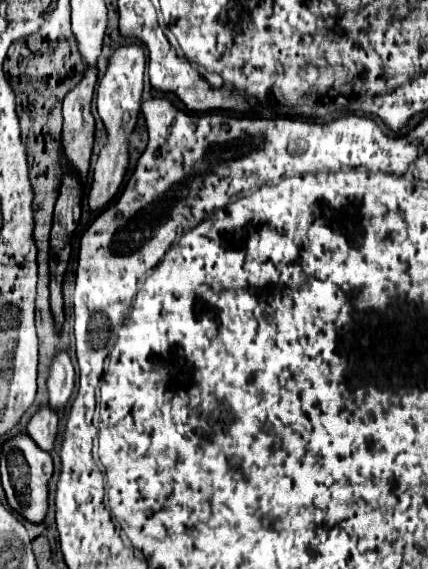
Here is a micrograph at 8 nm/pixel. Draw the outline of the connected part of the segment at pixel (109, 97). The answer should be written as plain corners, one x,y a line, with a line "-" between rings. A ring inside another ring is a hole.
136,43
120,45
110,55
106,73
98,83
96,105
98,105
98,115
104,121
106,131
108,131
108,143
100,151
100,157
96,161
94,175
92,175
92,187
88,191
88,205
92,211
102,209
106,203
110,203
124,181
124,175
128,169
128,135
132,133
136,125
140,103
142,103
140,99
142,99
142,89
144,89
144,67
146,67
146,59
140,45

